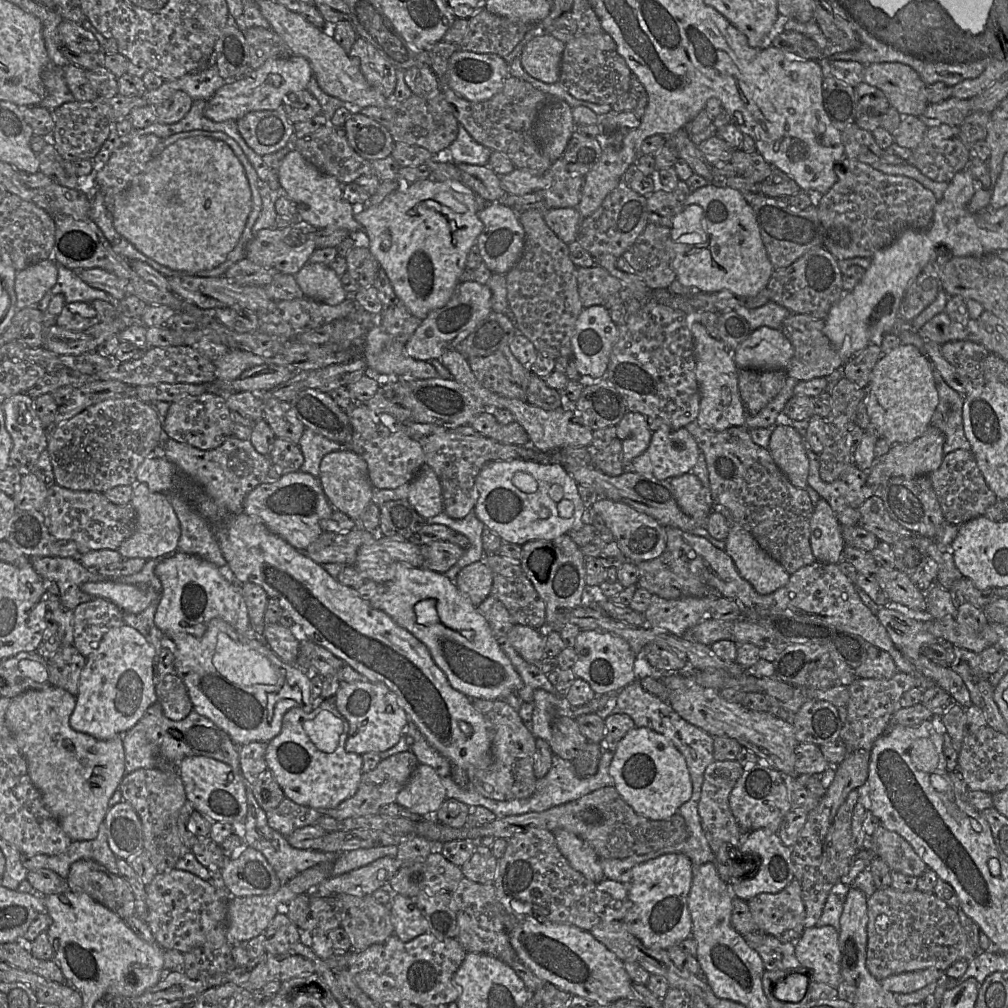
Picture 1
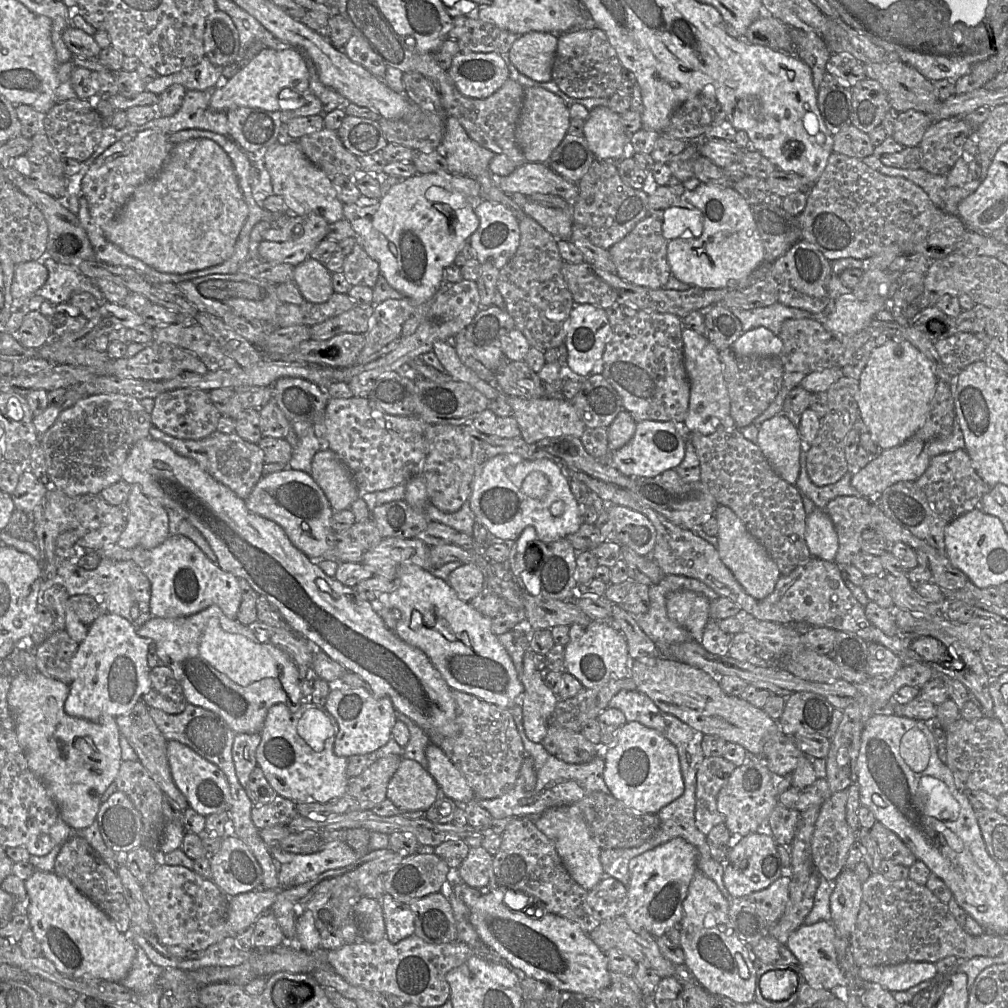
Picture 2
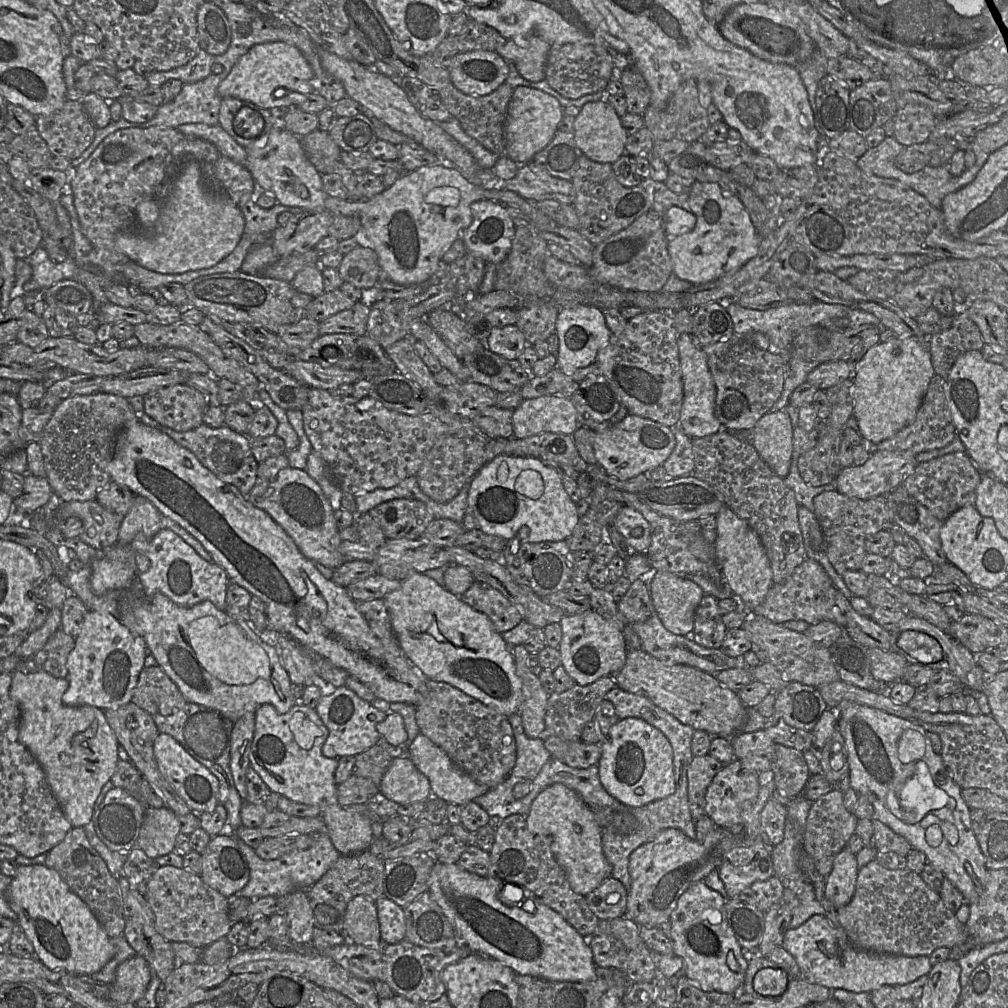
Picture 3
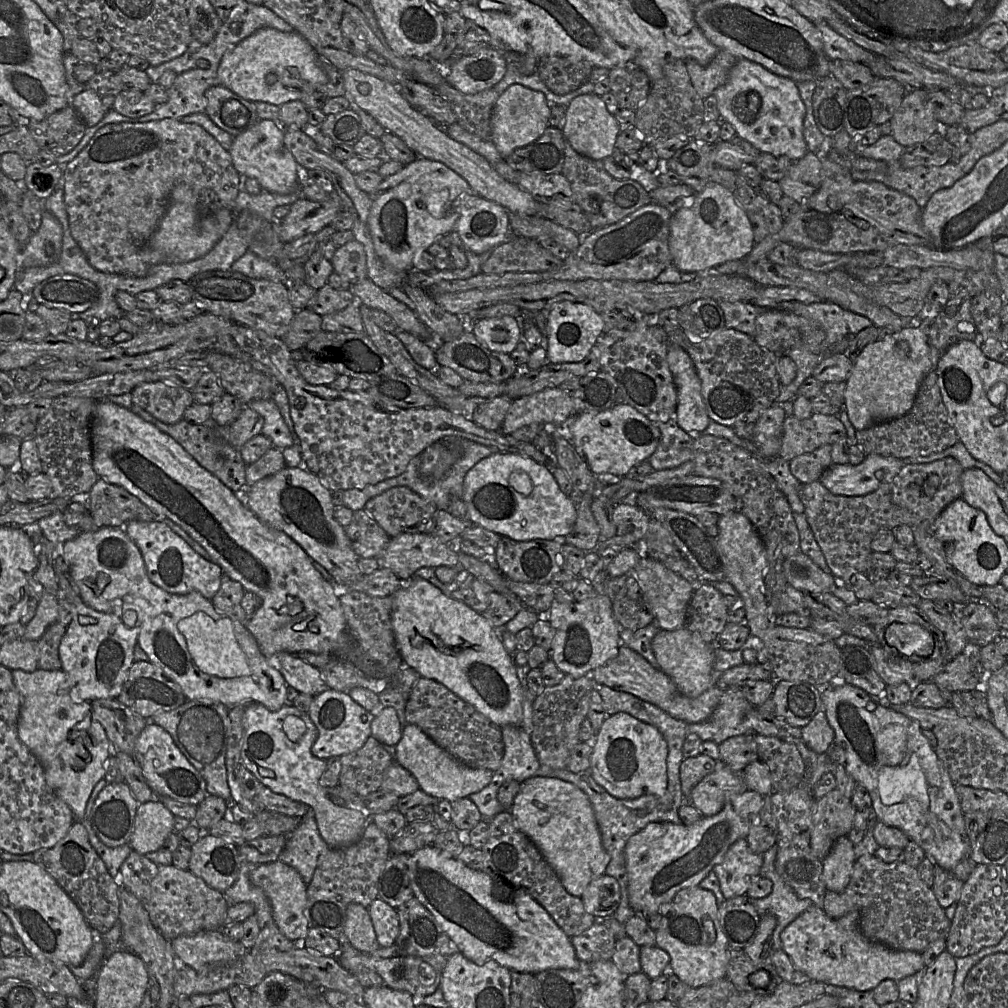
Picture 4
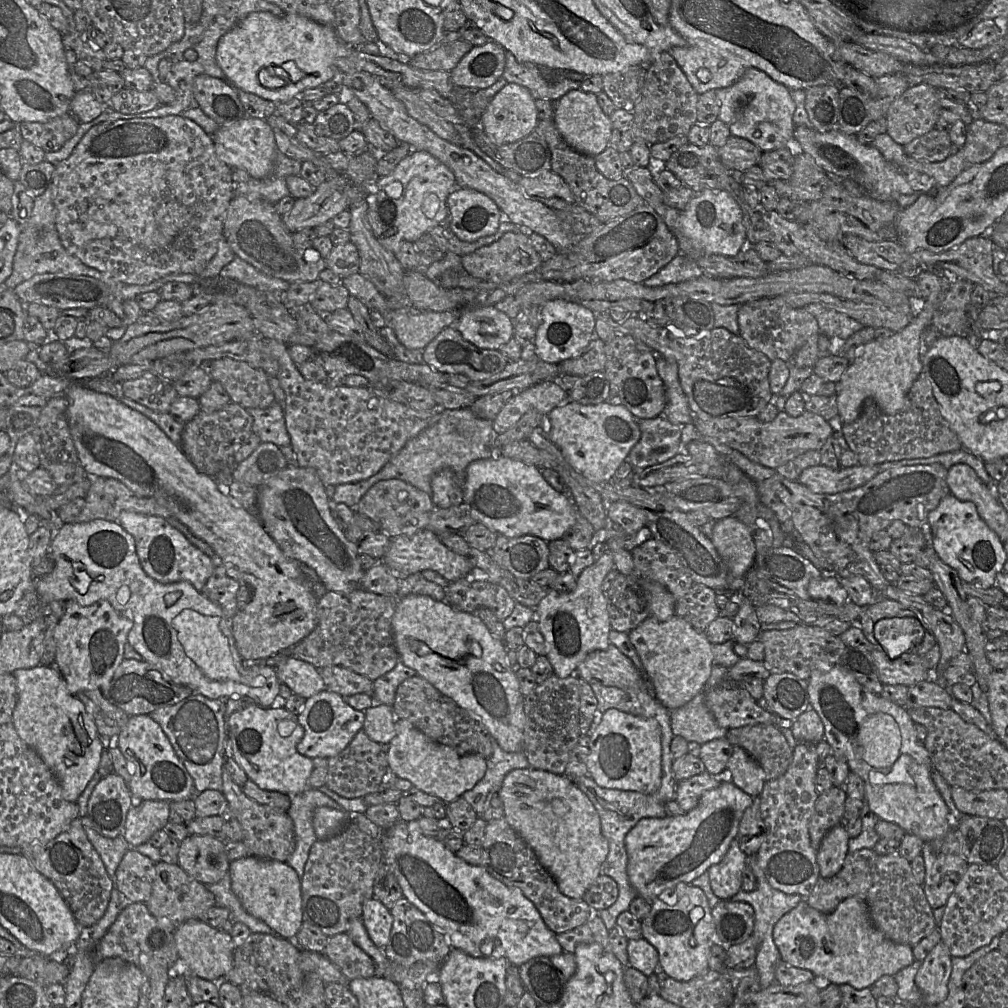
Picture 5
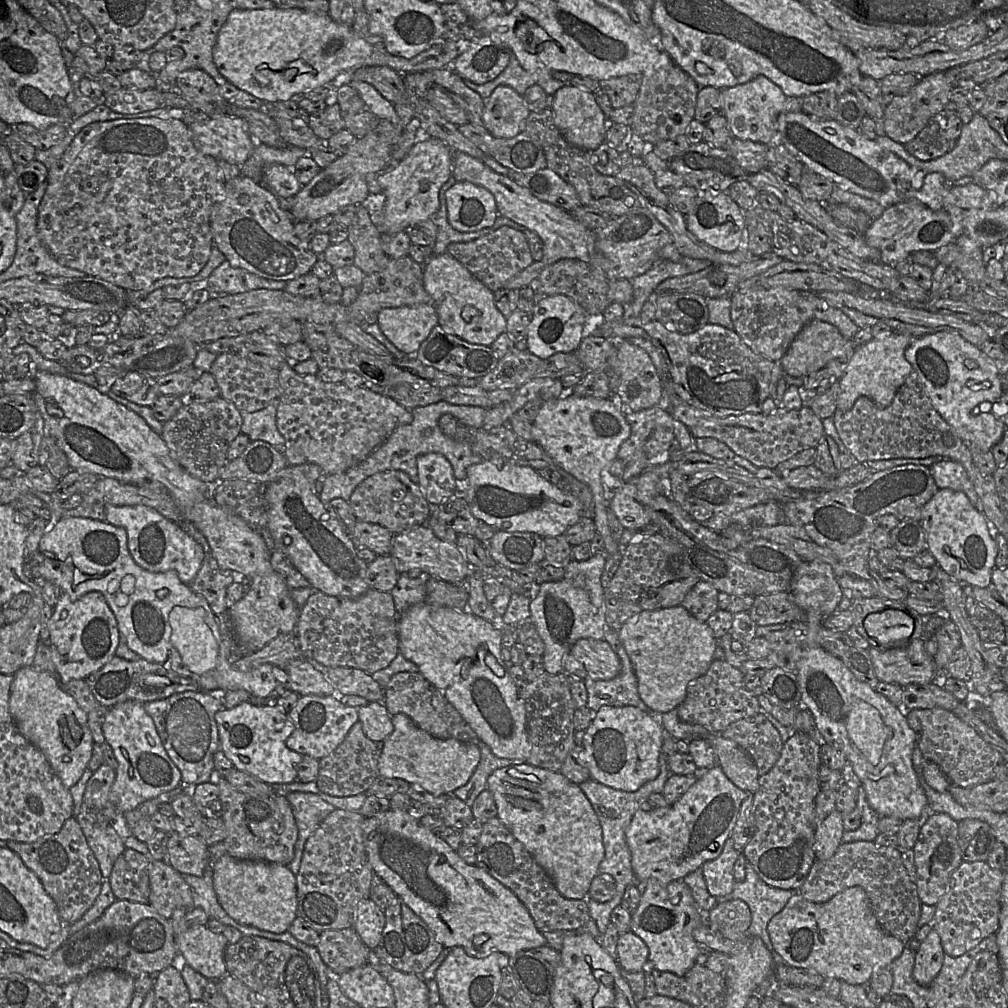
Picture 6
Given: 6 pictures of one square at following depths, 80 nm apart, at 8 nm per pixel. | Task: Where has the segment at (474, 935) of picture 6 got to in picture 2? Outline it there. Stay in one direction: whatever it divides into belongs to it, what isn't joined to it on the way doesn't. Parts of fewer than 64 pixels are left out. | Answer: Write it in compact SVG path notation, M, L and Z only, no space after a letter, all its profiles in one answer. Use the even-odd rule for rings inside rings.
M467 884L460 888L460 896L469 910L469 920L486 946L503 957L513 968L522 970L527 977L546 982L560 991L588 995L610 985L611 971L604 951L579 924L547 912L541 904L531 898L531 906L528 906L527 910L510 909L502 901L503 895L503 891L479 890Z

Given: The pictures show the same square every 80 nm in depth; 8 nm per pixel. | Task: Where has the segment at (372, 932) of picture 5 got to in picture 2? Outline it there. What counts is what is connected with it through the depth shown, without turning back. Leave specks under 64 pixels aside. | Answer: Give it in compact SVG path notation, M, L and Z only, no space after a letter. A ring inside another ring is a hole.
M386 892L380 899L385 922L385 938L398 943L414 935L414 914L408 904L401 903Z

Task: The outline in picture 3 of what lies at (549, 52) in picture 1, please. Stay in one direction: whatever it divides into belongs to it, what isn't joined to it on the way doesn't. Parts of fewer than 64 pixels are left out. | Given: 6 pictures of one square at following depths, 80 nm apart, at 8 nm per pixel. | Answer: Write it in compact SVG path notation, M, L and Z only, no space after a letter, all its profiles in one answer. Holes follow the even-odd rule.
M531 36L528 47L520 47L508 39L495 51L507 62L512 62L524 79L538 82L545 79L545 67L551 47L552 45L542 38Z

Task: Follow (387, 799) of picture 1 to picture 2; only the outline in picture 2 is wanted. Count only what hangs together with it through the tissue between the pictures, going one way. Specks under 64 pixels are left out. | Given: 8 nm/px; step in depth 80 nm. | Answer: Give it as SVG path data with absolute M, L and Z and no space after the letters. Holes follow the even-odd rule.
M390 755L367 767L360 775L351 777L345 794L328 803L296 803L296 810L300 816L309 818L310 820L322 820L327 816L337 816L348 814L355 811L370 810L387 798L387 787L389 781L399 767L402 757Z

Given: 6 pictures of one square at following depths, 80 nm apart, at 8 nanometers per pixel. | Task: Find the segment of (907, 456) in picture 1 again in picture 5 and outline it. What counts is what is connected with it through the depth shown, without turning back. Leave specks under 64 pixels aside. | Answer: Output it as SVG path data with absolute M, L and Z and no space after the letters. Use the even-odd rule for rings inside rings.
M818 465L803 470L797 481L815 493L836 494L856 489L880 472L878 465L857 465L837 470Z

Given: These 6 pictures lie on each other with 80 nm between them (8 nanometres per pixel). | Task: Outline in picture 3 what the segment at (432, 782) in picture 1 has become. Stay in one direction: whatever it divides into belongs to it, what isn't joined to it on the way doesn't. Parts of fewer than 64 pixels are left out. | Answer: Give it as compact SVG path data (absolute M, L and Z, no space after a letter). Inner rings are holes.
M408 756L393 759L380 784L380 792L399 805L427 801L432 796L429 779Z

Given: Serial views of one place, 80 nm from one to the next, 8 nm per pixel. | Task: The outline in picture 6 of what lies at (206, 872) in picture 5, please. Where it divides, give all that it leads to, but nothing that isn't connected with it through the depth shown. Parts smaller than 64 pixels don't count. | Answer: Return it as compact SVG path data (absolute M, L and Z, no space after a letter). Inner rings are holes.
M169 834L166 861L181 874L202 876L210 866L208 846L197 835Z

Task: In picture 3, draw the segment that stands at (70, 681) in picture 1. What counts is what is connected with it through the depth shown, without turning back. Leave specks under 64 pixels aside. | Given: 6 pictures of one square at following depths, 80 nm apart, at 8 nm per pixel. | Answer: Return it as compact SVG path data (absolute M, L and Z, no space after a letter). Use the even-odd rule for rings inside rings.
M62 628L30 659L33 671L44 671L57 678L67 678L67 658L75 647L75 638Z

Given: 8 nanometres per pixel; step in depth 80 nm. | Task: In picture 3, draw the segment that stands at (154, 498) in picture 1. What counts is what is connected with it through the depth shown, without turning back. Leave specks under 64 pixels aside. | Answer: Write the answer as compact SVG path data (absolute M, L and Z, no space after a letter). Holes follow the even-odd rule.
M136 495L133 505L123 518L117 544L129 545L138 533L152 538L162 529L163 516L151 501Z

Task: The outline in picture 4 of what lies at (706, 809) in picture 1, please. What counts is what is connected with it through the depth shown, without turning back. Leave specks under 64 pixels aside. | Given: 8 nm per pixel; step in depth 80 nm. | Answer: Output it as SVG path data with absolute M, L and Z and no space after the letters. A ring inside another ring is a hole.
M708 755L686 757L680 765L680 781L684 796L684 804L693 805L691 792L704 777L714 772L718 761Z

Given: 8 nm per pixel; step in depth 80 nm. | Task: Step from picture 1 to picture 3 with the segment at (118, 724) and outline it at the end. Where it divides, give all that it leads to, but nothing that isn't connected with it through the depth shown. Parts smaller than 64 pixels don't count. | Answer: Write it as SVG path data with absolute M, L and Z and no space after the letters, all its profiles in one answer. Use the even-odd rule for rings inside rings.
M89 610L84 617L80 633L75 637L75 647L67 658L69 686L62 697L63 703L71 707L94 706L102 711L117 709L131 703L139 674L145 667L146 646L145 639L133 634L128 627L120 622L116 615Z

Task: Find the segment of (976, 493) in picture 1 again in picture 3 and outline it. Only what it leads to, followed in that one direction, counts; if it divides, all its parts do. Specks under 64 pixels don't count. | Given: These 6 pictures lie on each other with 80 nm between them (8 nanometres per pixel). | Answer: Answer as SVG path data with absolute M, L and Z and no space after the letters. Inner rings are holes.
M954 452L918 463L914 472L899 487L922 504L931 515L944 521L966 505L974 505L976 489L982 478L966 452Z

